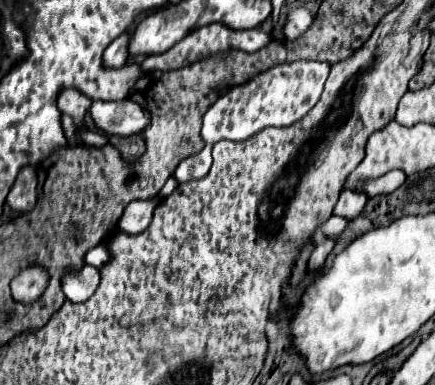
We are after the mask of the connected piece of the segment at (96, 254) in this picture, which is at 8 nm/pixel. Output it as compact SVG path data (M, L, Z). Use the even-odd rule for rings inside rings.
M105 241L87 252L87 256L85 256L85 264L91 264L91 266L95 266L95 268L101 268L101 266L105 266L110 259L111 253L107 242Z

